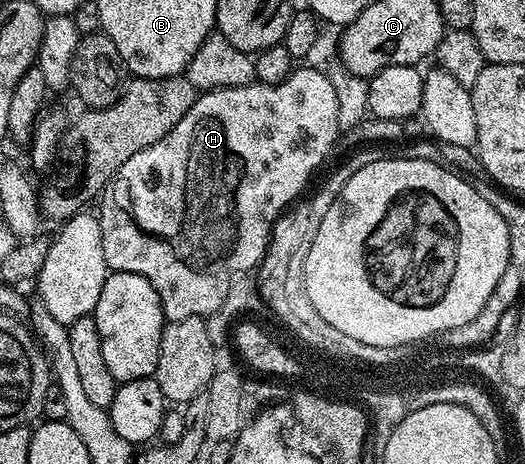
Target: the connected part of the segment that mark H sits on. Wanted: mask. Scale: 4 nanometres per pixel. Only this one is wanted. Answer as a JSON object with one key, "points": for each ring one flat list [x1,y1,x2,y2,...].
{"points":[[305,66,294,69,292,74,274,86,268,86,262,82,254,81,248,86,239,88,223,88,222,90,204,91,196,100,193,107,151,148,143,152,135,152,123,168,119,168,116,178,111,183,111,188,104,191,100,199,101,210,101,239,103,240,103,260,109,265,110,271,131,272,143,276,155,288,155,292,161,301,161,307,166,319,187,320,188,318,205,318,216,312,223,304,223,300,229,294,229,287,238,281,240,274,256,271,261,265,261,257,269,247,269,234,273,231,273,224,280,214,290,204,296,203,302,197,305,185,309,177,317,170,317,165,333,150,333,145,339,142,339,104,335,100,335,88,331,88,331,80,324,69,312,70]]}

